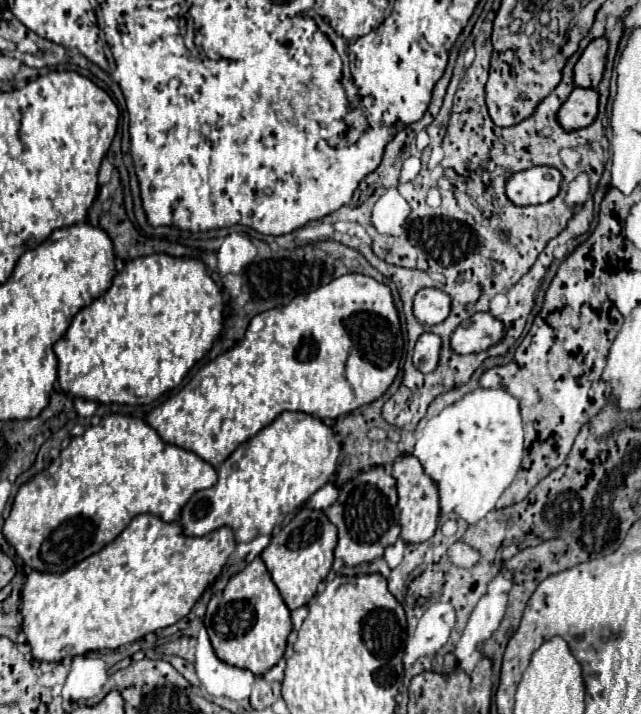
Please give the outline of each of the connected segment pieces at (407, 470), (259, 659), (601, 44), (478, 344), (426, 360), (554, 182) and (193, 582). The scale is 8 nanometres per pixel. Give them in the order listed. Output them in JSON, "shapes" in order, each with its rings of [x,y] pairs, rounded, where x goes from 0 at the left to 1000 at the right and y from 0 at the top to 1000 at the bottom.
{"shapes":[[[[630,637],[618,643],[612,654],[612,668],[618,671],[621,682],[621,713],[624,713],[624,738],[627,738],[624,755],[630,761],[668,758],[683,741],[683,724],[686,724],[686,699],[677,674],[661,662],[655,646],[646,637]]],[[[399,780],[374,803],[368,803],[353,825],[328,839],[324,856],[318,861],[318,875],[324,881],[331,906],[346,926],[374,937],[387,937],[399,948],[409,948],[440,923],[449,889],[456,884],[452,856],[443,847],[406,780]]],[[[933,52],[927,55],[908,74],[905,85],[895,94],[895,116],[902,122],[924,122],[930,125],[945,94],[945,74],[949,74],[949,55]]],[[[743,438],[730,450],[721,450],[715,461],[705,469],[705,489],[711,494],[749,494],[755,489],[764,489],[768,483],[777,483],[786,478],[786,452],[768,444],[764,438]]],[[[677,466],[655,469],[646,486],[646,511],[658,522],[674,522],[674,517],[680,517],[680,511],[686,508],[686,483],[690,478]]],[[[830,234],[796,248],[789,270],[802,287],[855,284],[874,270],[877,242],[867,234]]],[[[234,718],[209,724],[203,730],[203,735],[175,761],[168,761],[159,772],[134,780],[122,791],[109,794],[106,800],[100,800],[100,803],[62,803],[62,800],[50,800],[41,808],[41,817],[37,817],[37,825],[34,825],[34,853],[31,856],[37,861],[34,884],[41,889],[44,903],[50,906],[50,920],[56,926],[94,926],[94,923],[115,920],[115,917],[131,917],[131,915],[140,915],[140,912],[184,909],[184,906],[190,906],[197,901],[206,901],[206,898],[225,892],[228,887],[240,887],[246,881],[256,881],[256,878],[271,875],[275,870],[281,870],[284,864],[290,864],[296,859],[296,853],[303,850],[303,845],[312,839],[312,833],[318,831],[318,825],[334,817],[334,811],[346,800],[346,794],[356,789],[356,783],[359,783],[359,777],[365,772],[368,772],[368,755],[365,755],[365,744],[359,738],[343,738],[343,741],[324,746],[324,749],[315,749],[315,752],[296,752],[296,749],[290,749],[284,744],[284,735],[281,732],[259,732],[250,724],[234,721]]]]}

